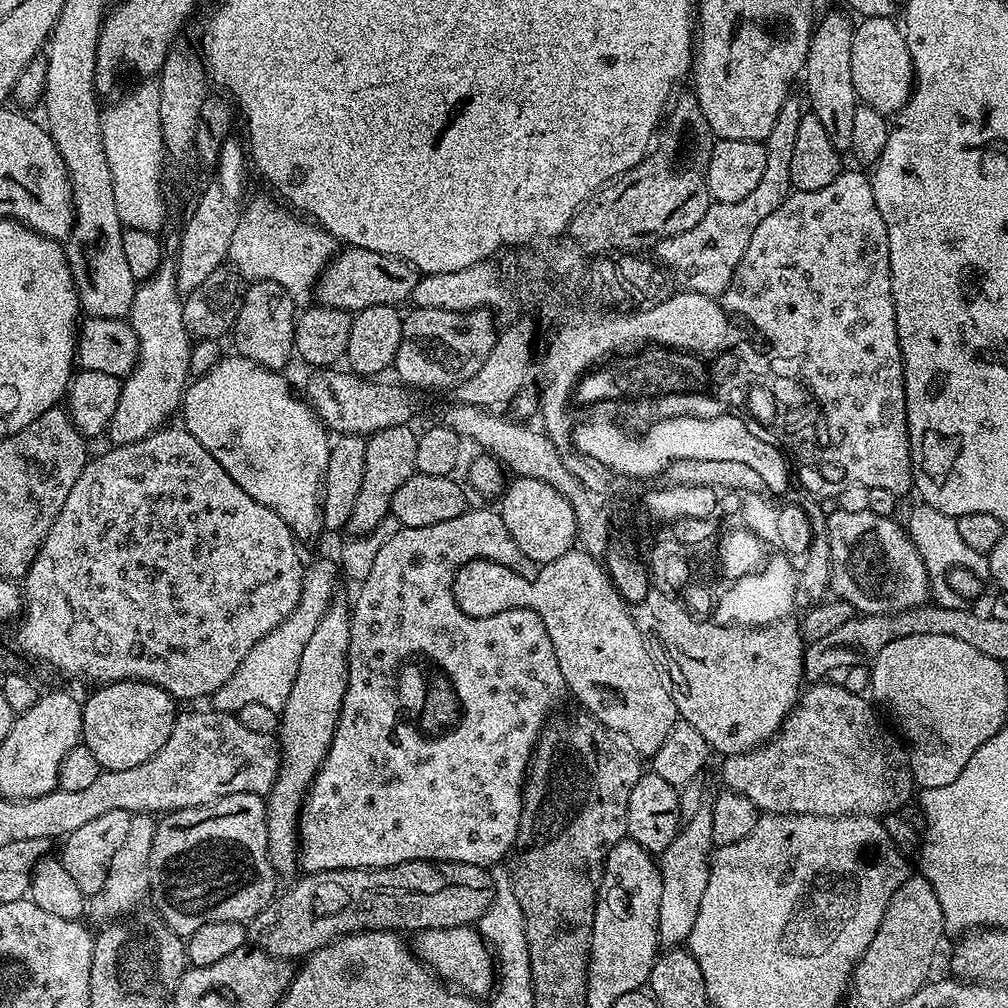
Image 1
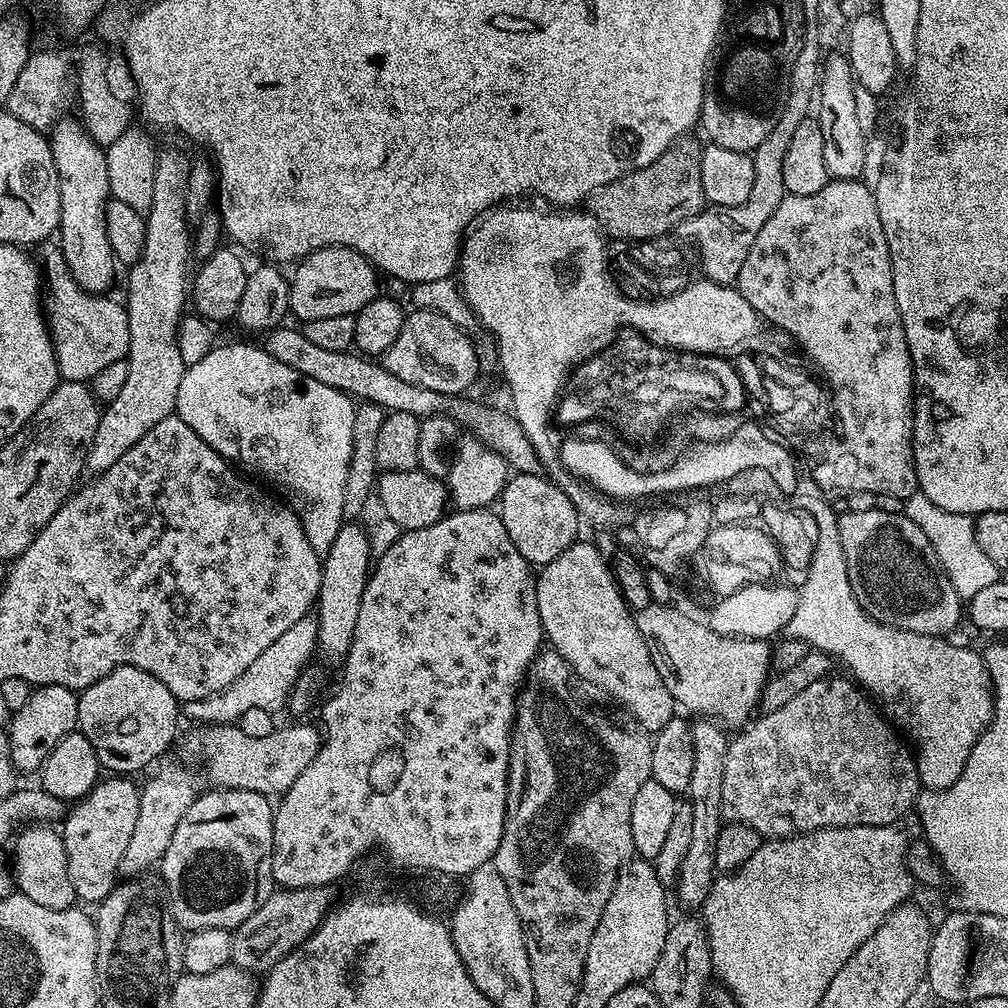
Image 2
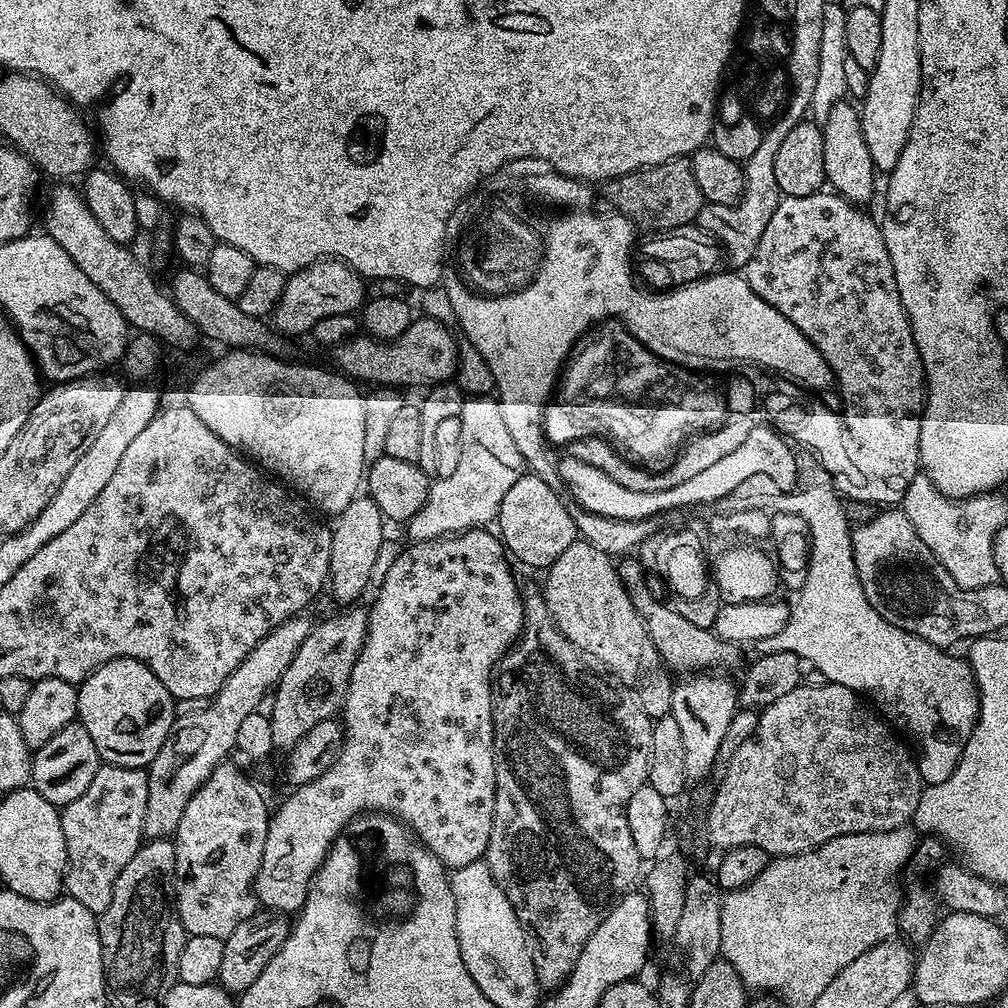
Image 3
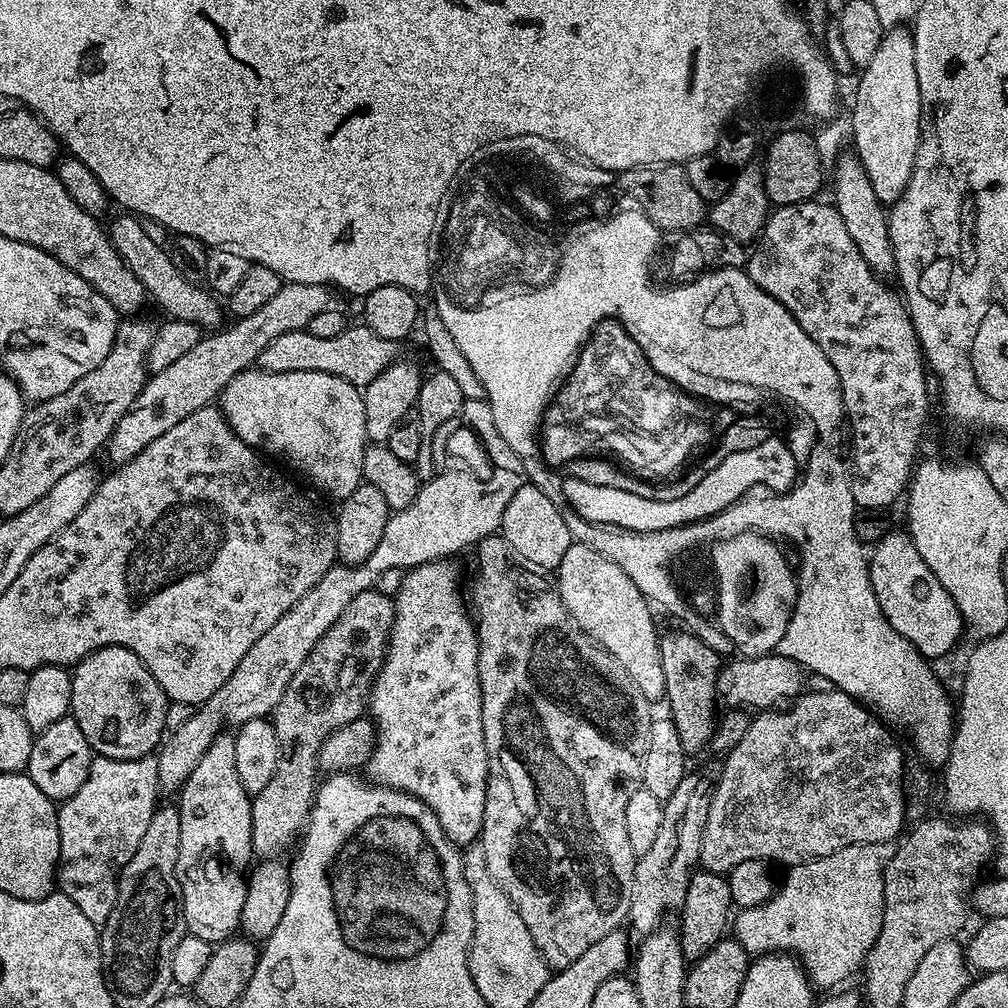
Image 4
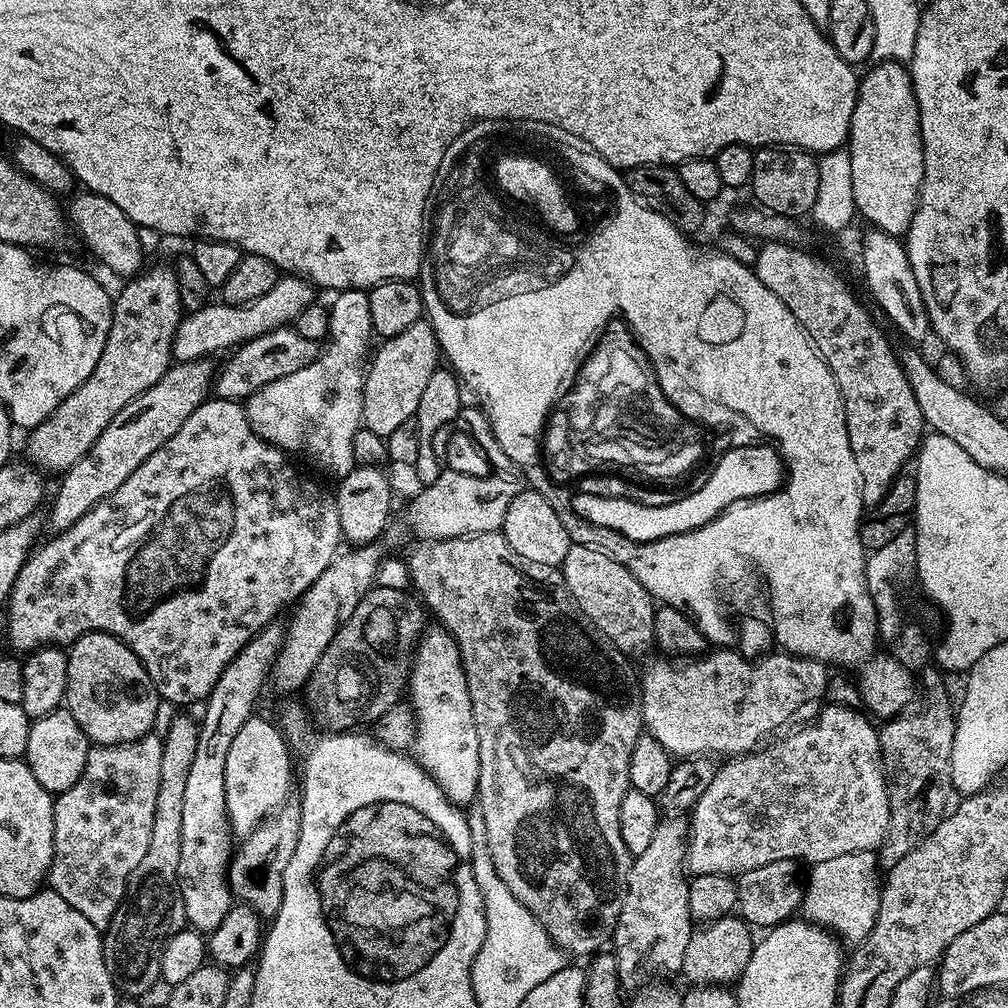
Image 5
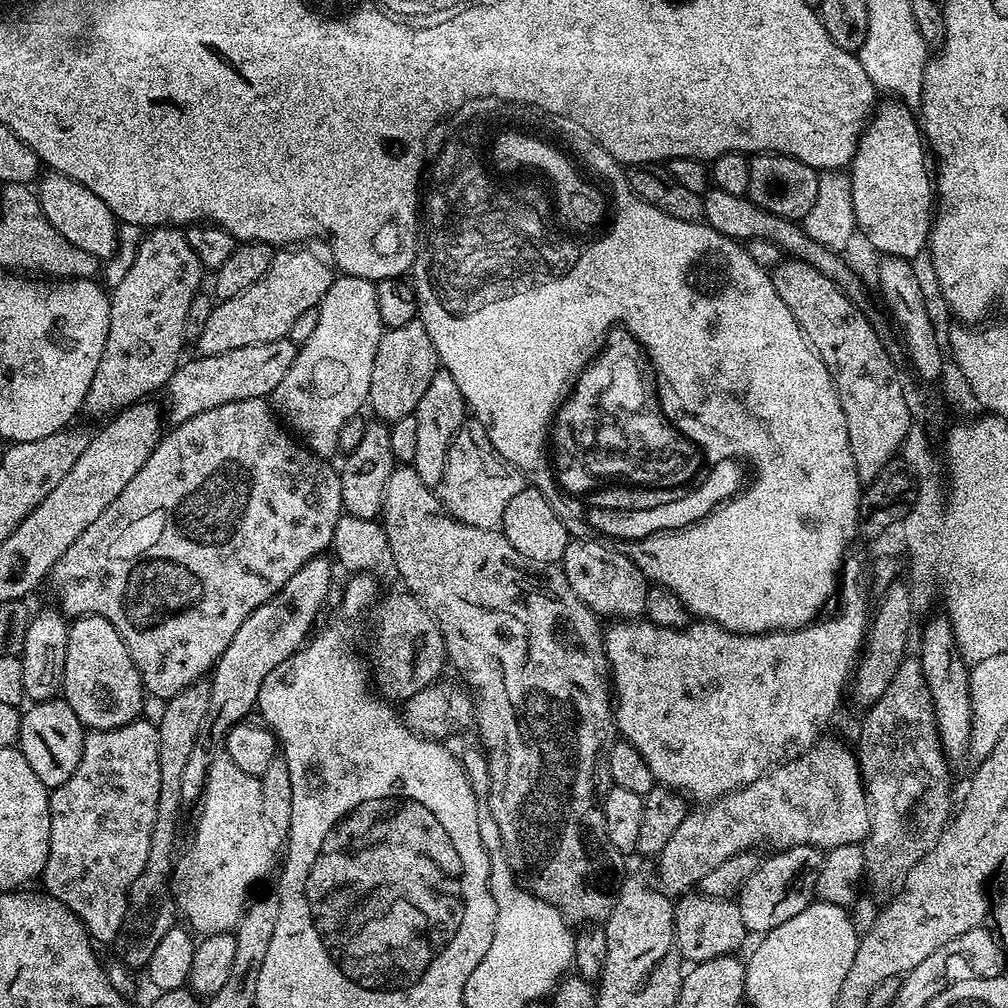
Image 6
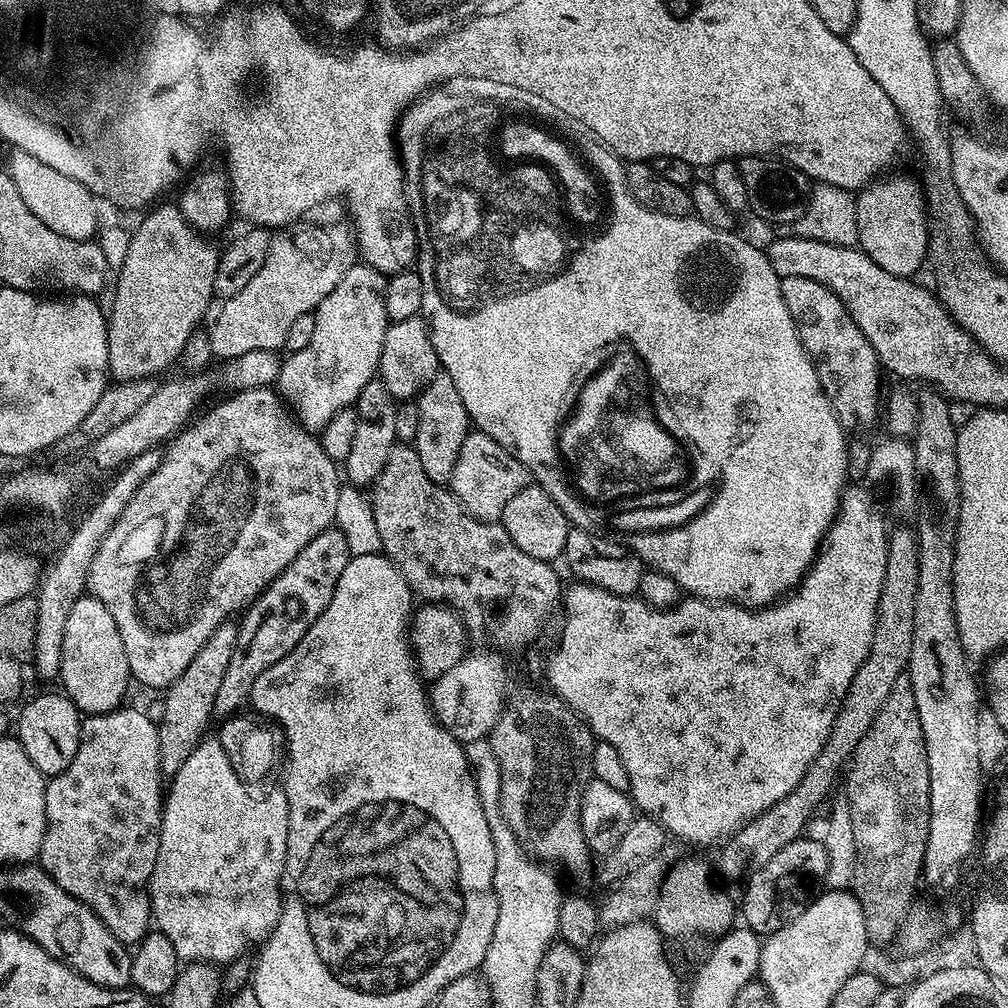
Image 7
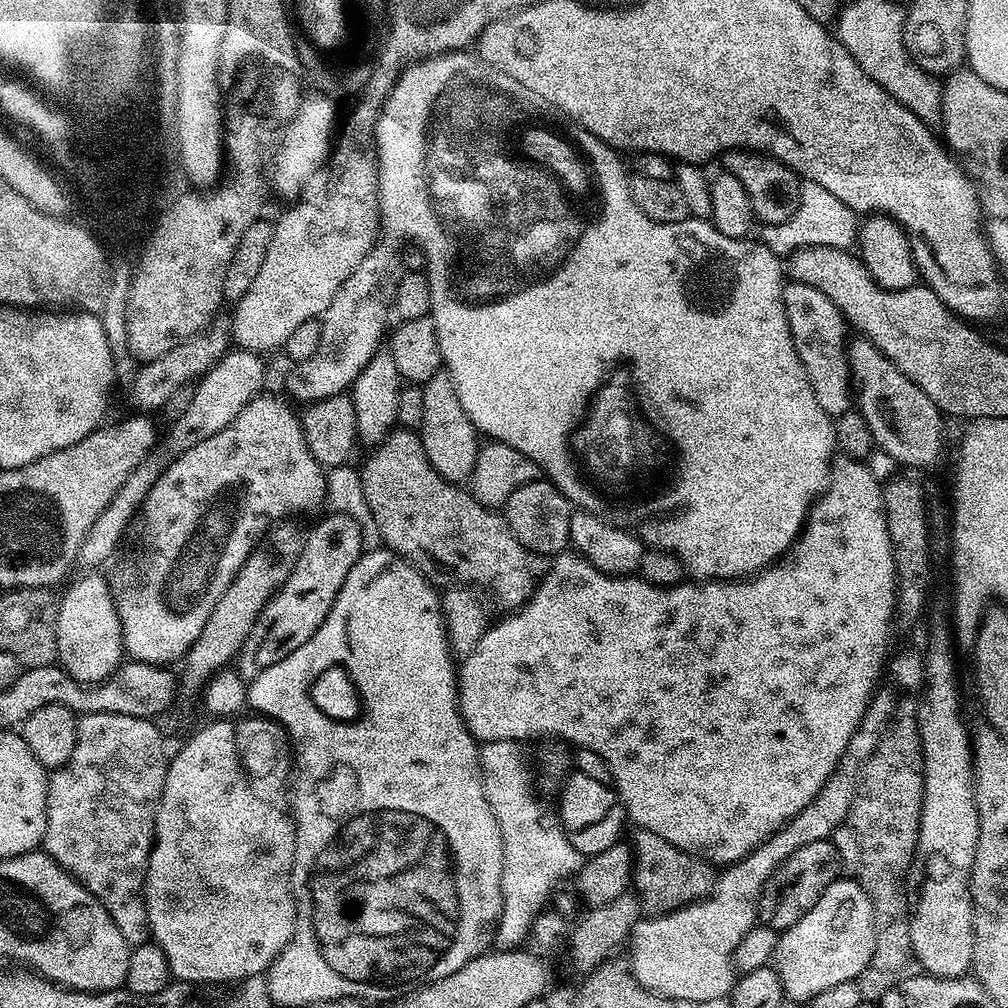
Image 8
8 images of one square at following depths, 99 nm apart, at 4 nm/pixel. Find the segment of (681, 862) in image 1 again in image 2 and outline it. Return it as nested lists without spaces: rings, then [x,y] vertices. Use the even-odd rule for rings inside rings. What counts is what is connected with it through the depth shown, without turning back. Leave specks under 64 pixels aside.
[[[700,718],[692,724],[694,738],[694,770],[690,777],[690,786],[686,793],[686,802],[694,814],[694,839],[686,850],[682,870],[674,885],[676,896],[684,908],[703,909],[712,881],[716,879],[716,843],[722,827],[722,770],[726,770],[726,750],[729,733],[715,720]]]

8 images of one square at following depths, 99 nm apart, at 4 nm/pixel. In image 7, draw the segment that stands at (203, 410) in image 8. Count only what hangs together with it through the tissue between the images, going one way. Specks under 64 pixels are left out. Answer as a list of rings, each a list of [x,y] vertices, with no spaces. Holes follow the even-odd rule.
[[[155,447],[138,454],[123,465],[113,475],[117,476],[105,486],[104,493],[85,510],[84,517],[76,524],[76,529],[74,529],[74,524],[71,531],[67,533],[68,541],[61,546],[56,561],[49,568],[47,565],[43,569],[34,593],[38,606],[38,634],[34,638],[34,654],[31,659],[31,663],[36,664],[36,672],[42,679],[55,681],[60,675],[62,638],[66,634],[66,621],[70,618],[70,606],[74,606],[79,596],[85,595],[90,562],[94,562],[94,554],[102,538],[110,530],[110,526],[118,522],[130,498],[134,498],[134,494],[138,492],[138,486],[142,486],[142,482],[146,482],[146,478],[150,478],[150,474],[158,470],[163,457],[164,452],[159,447]]]

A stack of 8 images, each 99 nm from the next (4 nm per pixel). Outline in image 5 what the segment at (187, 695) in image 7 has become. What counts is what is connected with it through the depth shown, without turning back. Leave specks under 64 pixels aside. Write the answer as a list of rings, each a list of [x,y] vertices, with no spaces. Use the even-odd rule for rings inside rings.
[[[176,716],[168,724],[168,729],[162,732],[164,745],[162,746],[162,766],[158,777],[158,802],[154,802],[154,826],[150,829],[150,850],[142,862],[138,862],[138,870],[130,874],[128,885],[124,891],[124,900],[120,909],[114,914],[110,926],[103,929],[104,960],[108,964],[108,971],[112,980],[121,993],[132,998],[143,997],[143,992],[151,990],[160,980],[162,966],[162,950],[164,943],[185,927],[184,903],[180,893],[180,875],[178,862],[182,854],[182,809],[186,782],[190,775],[190,765],[194,762],[194,750],[198,750],[198,734],[200,724],[192,716]]]

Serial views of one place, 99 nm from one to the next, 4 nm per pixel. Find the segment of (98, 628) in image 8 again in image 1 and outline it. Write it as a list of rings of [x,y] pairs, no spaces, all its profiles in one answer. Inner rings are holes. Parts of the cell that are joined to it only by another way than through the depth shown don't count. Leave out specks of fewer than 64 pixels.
[[[113,680],[95,691],[82,704],[82,743],[98,758],[101,769],[113,772],[142,766],[142,762],[154,758],[166,746],[178,715],[177,701],[168,691],[145,680]]]

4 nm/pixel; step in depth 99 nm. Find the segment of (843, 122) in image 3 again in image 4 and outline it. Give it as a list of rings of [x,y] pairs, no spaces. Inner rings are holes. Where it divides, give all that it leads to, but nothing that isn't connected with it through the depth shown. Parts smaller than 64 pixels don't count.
[[[854,154],[841,155],[831,171],[830,188],[831,184],[832,194],[836,198],[834,207],[838,214],[842,214],[842,222],[846,222],[846,231],[849,232],[850,238],[854,238],[854,246],[858,246],[862,258],[866,258],[866,262],[876,271],[877,276],[891,277],[896,271],[896,263],[894,246],[890,242],[888,212],[874,194],[874,186],[870,186],[870,178],[867,177],[860,159]]]

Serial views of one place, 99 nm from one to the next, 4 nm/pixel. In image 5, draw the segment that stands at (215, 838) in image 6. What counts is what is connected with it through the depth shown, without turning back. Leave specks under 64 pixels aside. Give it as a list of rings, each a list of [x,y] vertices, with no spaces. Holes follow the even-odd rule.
[[[254,714],[234,734],[230,754],[226,756],[226,810],[229,825],[237,837],[245,838],[289,799],[288,791],[293,791],[292,760],[288,757],[285,733],[275,728],[260,714]]]

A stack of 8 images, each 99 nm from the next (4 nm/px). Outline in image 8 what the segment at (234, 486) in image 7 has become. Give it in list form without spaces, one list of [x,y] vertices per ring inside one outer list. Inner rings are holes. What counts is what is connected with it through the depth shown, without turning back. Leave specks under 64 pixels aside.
[[[267,394],[256,396],[240,411],[238,418],[234,418],[234,422],[230,422],[230,426],[226,426],[226,430],[218,430],[218,434],[206,438],[206,442],[198,442],[198,446],[190,446],[190,450],[175,457],[158,478],[158,482],[150,490],[150,494],[144,499],[142,518],[144,516],[144,536],[148,539],[148,553],[145,554],[144,561],[140,564],[140,578],[134,569],[124,568],[110,580],[112,597],[116,600],[118,618],[124,635],[124,651],[131,659],[161,666],[175,665],[175,660],[176,663],[183,661],[190,646],[194,646],[198,634],[202,634],[202,626],[206,626],[206,618],[210,618],[214,606],[218,606],[218,598],[222,598],[222,594],[226,594],[226,586],[230,586],[230,582],[234,582],[238,570],[242,570],[246,558],[256,549],[256,543],[266,535],[269,528],[296,514],[292,512],[312,512],[319,504],[325,503],[325,469],[314,458],[314,454],[310,454],[310,446],[306,446],[300,416],[292,413],[291,406],[293,407],[293,405],[283,395],[281,396],[267,396]]]

